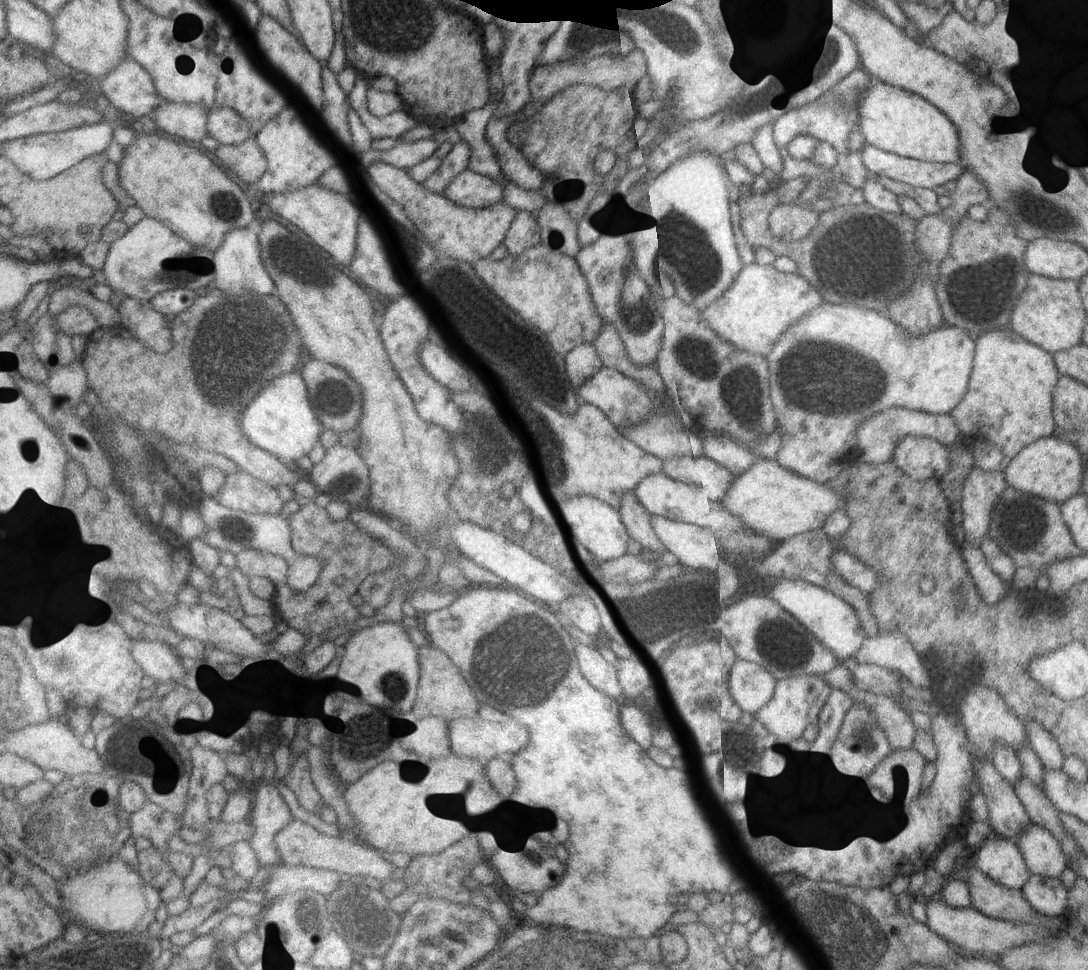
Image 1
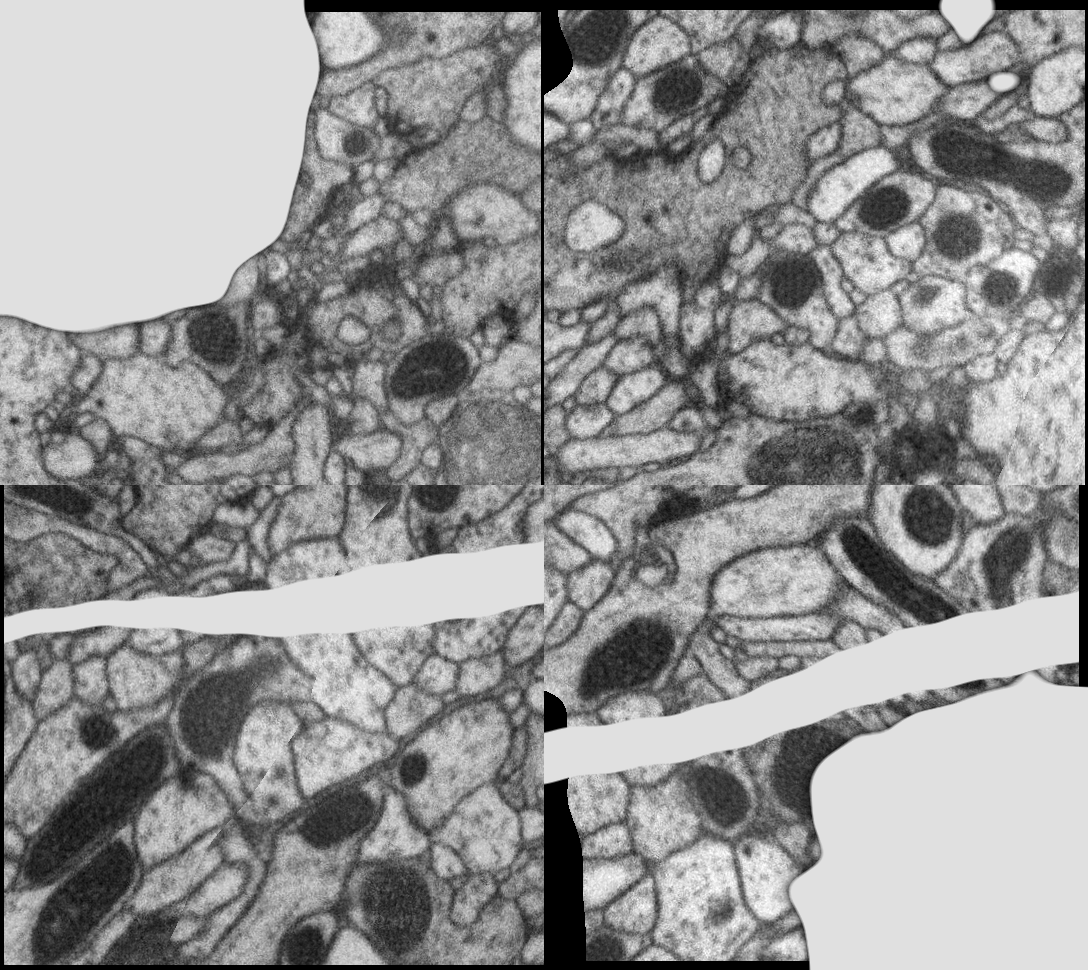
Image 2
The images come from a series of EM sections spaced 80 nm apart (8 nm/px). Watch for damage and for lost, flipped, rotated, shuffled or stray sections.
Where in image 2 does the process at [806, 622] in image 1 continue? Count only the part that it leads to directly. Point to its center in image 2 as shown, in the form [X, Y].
[838, 189]

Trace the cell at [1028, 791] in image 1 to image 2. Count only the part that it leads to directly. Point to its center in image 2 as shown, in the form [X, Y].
[562, 387]

